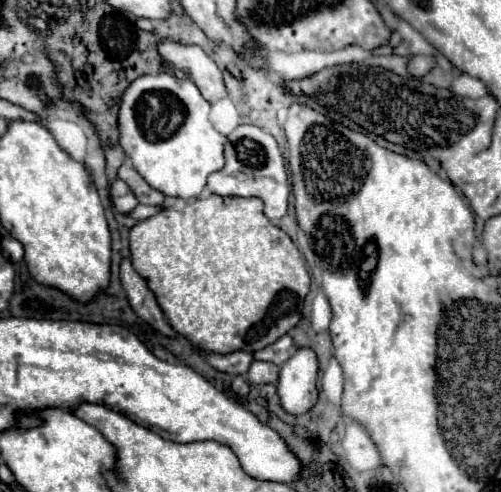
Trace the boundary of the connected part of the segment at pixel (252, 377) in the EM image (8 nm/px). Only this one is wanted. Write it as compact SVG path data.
M253 361L249 371L247 371L247 381L253 385L265 385L265 383L275 383L277 381L279 367L273 363L265 361Z

